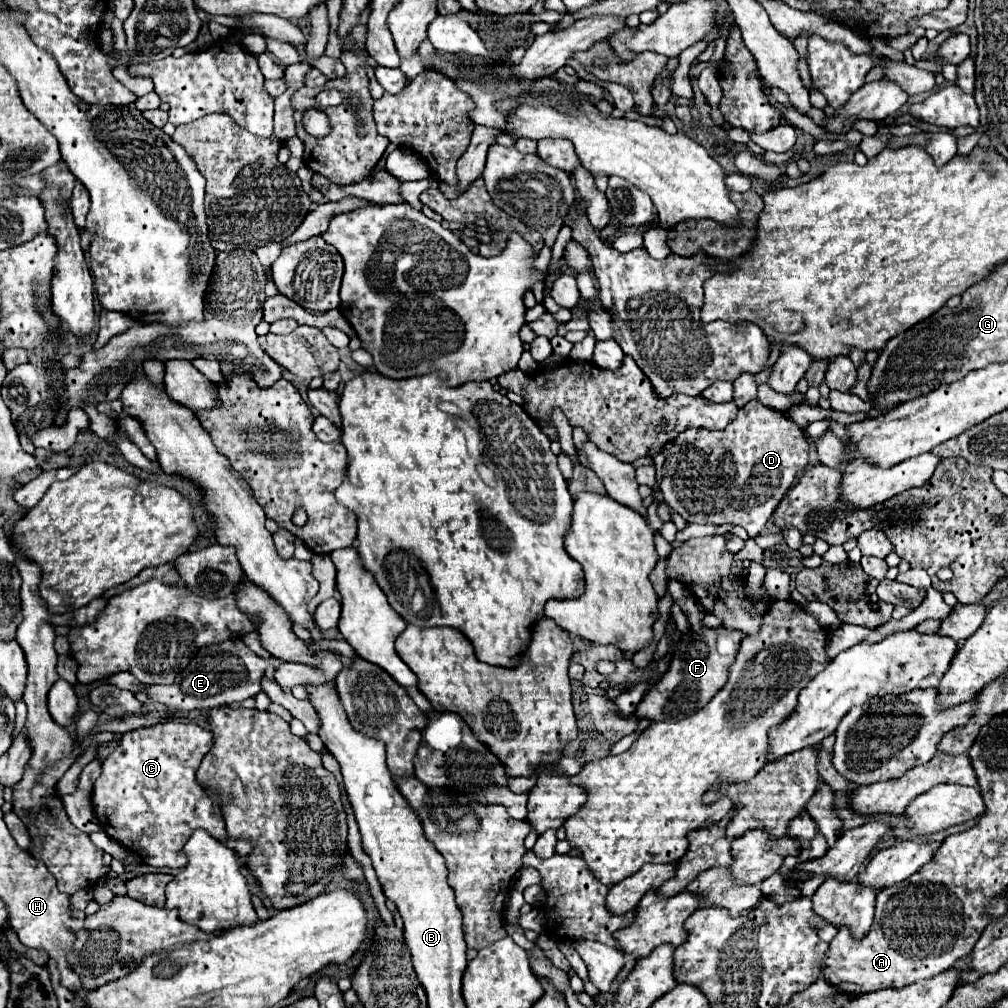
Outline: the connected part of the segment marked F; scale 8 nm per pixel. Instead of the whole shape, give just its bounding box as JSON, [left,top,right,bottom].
[636,580,744,722]

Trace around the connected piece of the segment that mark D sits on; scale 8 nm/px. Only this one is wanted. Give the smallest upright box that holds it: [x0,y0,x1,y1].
[662,402,808,538]

